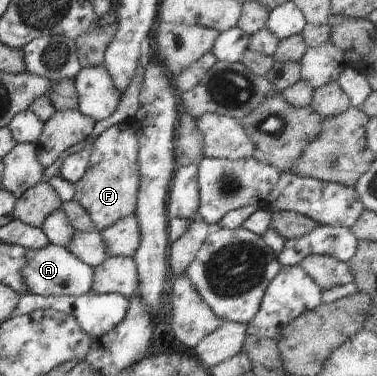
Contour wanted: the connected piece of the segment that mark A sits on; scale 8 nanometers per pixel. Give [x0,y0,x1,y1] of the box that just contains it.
[20,243,93,295]

